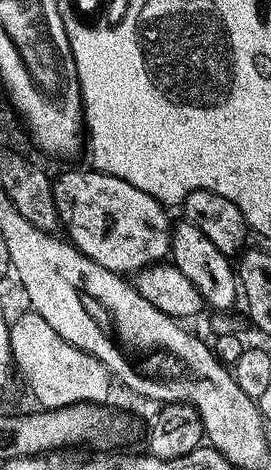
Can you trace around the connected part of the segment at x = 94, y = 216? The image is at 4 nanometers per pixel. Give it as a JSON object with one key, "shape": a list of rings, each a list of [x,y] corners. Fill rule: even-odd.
{"shape":[[[87,169],[88,171],[68,171],[60,180],[55,180],[54,196],[56,199],[56,208],[60,210],[60,221],[63,230],[68,230],[67,238],[70,240],[73,247],[77,247],[82,254],[93,263],[97,263],[99,267],[105,267],[108,271],[117,273],[125,273],[124,271],[132,271],[131,273],[139,273],[146,267],[153,265],[160,265],[169,258],[172,249],[172,231],[170,230],[170,223],[168,227],[168,215],[164,212],[164,207],[159,202],[161,201],[155,195],[147,195],[142,189],[138,189],[134,185],[130,185],[126,181],[122,181],[113,175],[105,175],[103,171],[95,169]]]}

